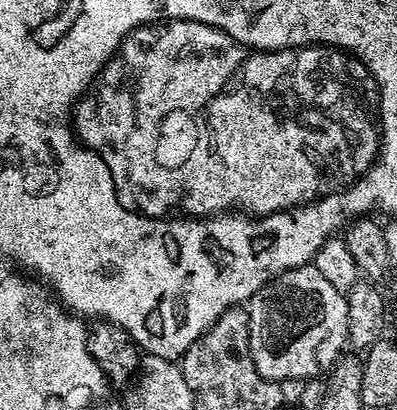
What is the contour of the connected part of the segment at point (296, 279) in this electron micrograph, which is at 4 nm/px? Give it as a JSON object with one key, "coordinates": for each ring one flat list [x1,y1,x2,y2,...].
{"coordinates":[[313,263,289,269,273,277,268,284,260,287,256,295,248,302,250,314,250,356,256,363,256,371,269,381,283,382,288,379,300,379,307,382,311,378,321,378,329,374,338,364,342,348,347,348,348,340,348,307,346,298,320,271,316,271]]}

